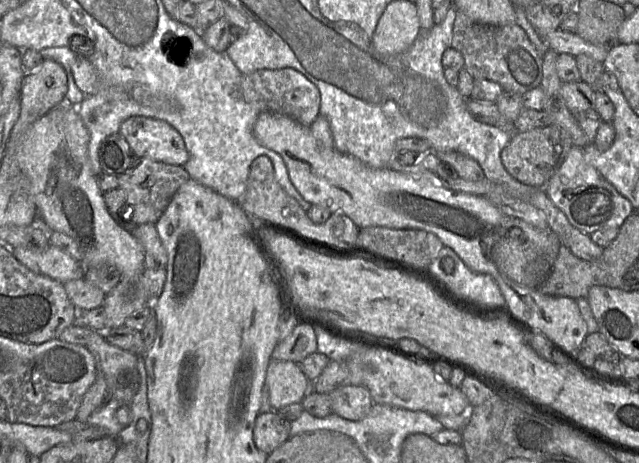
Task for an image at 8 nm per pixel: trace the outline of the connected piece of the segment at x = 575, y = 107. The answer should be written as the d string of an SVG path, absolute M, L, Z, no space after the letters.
M582 81L566 82L561 84L561 94L570 113L583 130L588 145L594 144L602 121L596 111L593 87Z

